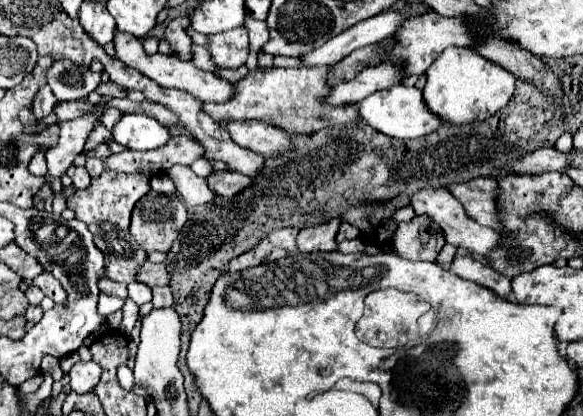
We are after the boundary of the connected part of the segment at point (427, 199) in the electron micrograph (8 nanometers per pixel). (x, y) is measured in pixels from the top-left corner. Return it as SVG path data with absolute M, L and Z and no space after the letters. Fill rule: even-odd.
M420 190L412 196L412 206L416 214L428 214L434 222L438 222L444 230L446 242L456 248L464 248L476 256L486 258L486 254L490 254L502 244L502 236L496 230L480 226L472 218L468 218L468 214L464 214L464 206L460 206L460 200L456 200L456 196L452 196L448 190Z

